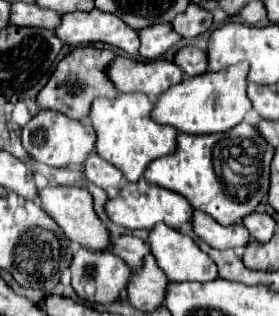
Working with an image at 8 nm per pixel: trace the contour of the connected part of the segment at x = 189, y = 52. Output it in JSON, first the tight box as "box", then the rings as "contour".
{"box":[175,45,207,77],"contour":[[[185,45],[175,53],[175,65],[183,69],[185,75],[193,77],[197,73],[207,71],[207,61],[205,61],[205,51],[193,47],[193,45]]]}

